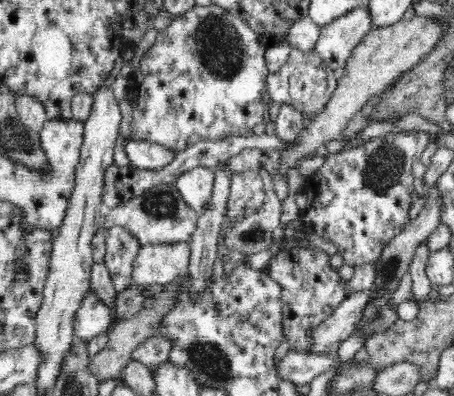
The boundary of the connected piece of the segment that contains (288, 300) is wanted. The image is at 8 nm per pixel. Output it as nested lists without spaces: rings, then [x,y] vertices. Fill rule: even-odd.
[[[291,244],[272,256],[269,263],[264,268],[265,271],[279,283],[282,288],[282,308],[283,308],[283,339],[290,345],[290,349],[296,352],[308,351],[308,337],[310,327],[325,321],[334,309],[347,297],[347,282],[341,279],[330,264],[330,256],[317,247],[305,248]]]

